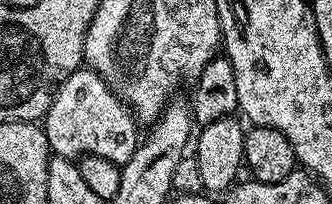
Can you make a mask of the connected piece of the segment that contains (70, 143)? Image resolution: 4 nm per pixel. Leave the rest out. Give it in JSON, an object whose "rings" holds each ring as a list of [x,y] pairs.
{"rings":[[[73,71],[57,87],[43,120],[49,150],[64,159],[80,160],[83,155],[107,157],[107,161],[124,165],[131,161],[139,142],[139,124],[129,106],[95,72]]]}

